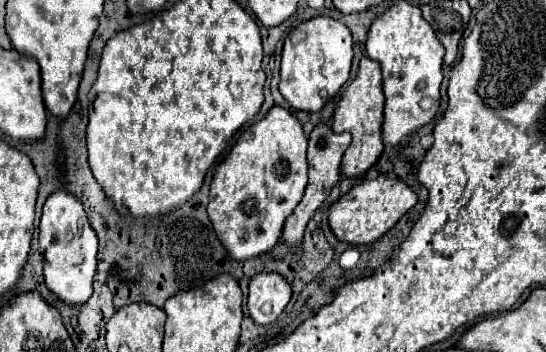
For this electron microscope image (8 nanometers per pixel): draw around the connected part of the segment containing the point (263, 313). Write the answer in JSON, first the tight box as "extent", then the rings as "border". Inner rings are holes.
{"extent":[248,273,290,325],"border":[[[258,273],[250,281],[248,313],[256,325],[270,325],[282,315],[290,297],[290,285],[278,273]]]}

